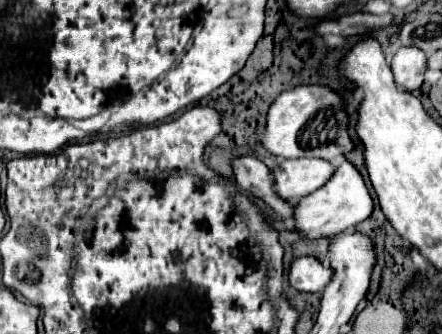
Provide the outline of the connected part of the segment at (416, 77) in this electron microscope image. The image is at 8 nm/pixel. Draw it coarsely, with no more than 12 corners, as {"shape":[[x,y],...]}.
{"shape":[[403,46],[393,56],[395,84],[423,84],[425,54]]}

